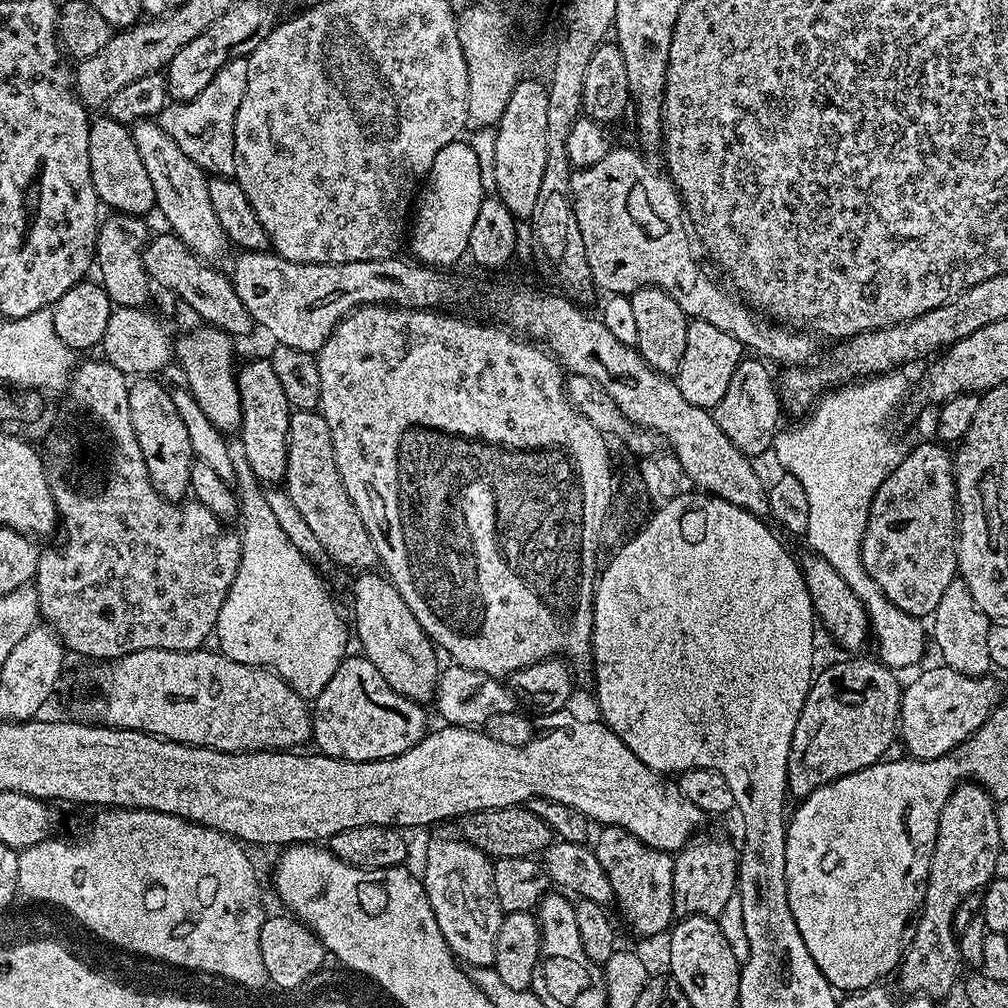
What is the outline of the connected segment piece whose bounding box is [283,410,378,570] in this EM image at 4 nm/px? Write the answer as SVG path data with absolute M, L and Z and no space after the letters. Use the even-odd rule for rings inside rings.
M296 410L288 417L288 469L284 475L288 496L298 506L298 514L306 518L306 526L314 530L314 538L329 557L356 570L368 570L377 563L372 535L366 530L342 478L334 458L334 442L326 418L316 410Z

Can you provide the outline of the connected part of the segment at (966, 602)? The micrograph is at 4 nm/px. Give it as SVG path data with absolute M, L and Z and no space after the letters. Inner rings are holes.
M957 578L946 586L946 594L942 594L942 602L938 602L934 615L931 617L930 636L934 641L936 639L936 648L940 651L940 656L947 667L963 676L973 678L987 677L992 663L990 662L990 653L986 647L986 634L990 623L988 615L974 602L974 598L965 587L963 580Z

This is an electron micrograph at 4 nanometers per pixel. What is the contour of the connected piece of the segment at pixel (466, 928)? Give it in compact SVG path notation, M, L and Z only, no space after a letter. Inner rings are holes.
M436 840L428 848L428 861L424 864L422 883L428 895L428 906L434 914L438 930L448 944L451 955L457 961L465 960L465 965L491 968L496 963L496 928L500 925L502 913L496 896L492 893L492 870L489 857L463 842L456 840Z

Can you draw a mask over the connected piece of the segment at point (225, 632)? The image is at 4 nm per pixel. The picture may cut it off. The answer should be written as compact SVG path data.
M259 487L248 488L244 492L242 500L242 516L244 512L244 536L242 535L242 559L240 561L240 571L236 574L236 580L230 586L228 591L228 599L222 606L220 611L220 619L216 622L214 629L215 639L220 639L218 645L219 651L225 656L229 656L234 662L242 662L243 664L251 664L258 668L266 668L281 676L288 684L292 685L292 689L297 694L304 697L305 700L315 701L317 696L322 694L322 690L326 686L326 682L330 682L330 678L334 678L334 670L338 670L341 660L346 655L344 647L348 644L348 636L344 633L344 624L340 621L340 616L336 613L336 608L332 605L332 600L328 597L328 592L322 585L316 581L316 576L311 572L309 561L304 559L300 551L293 544L288 543L286 534L282 534L282 526L278 526L278 518L274 518L274 510L270 510L268 505L268 497Z

